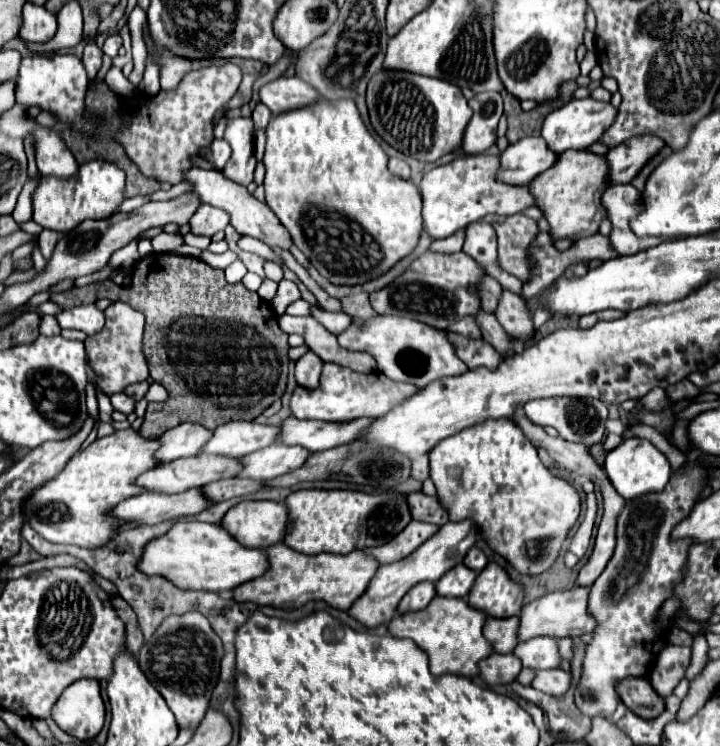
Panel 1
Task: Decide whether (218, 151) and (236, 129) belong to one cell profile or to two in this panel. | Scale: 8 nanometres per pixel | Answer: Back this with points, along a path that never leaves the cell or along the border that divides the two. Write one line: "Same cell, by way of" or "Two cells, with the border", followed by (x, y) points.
Two cells, with the border (221, 171), (232, 154), (231, 145), (224, 137)

